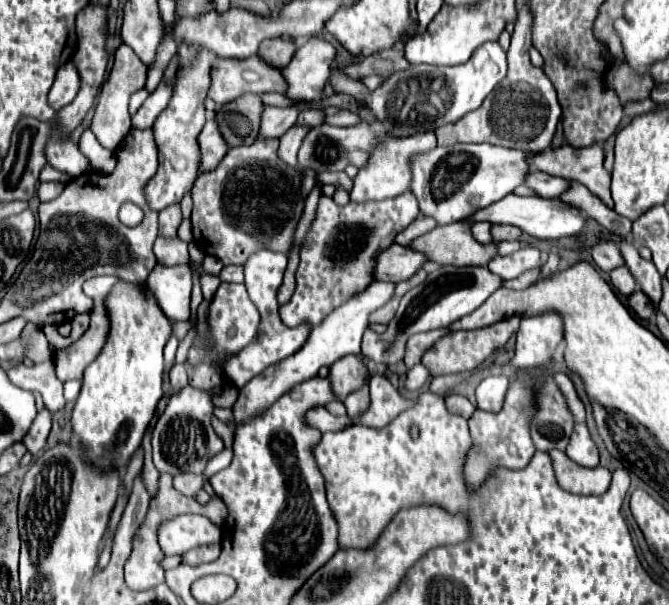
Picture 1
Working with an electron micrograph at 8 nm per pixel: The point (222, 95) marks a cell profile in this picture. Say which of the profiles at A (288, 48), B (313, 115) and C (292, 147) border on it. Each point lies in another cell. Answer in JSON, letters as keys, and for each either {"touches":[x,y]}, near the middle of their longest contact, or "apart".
{"A":{"touches":[268,61]},"B":"apart","C":"apart"}

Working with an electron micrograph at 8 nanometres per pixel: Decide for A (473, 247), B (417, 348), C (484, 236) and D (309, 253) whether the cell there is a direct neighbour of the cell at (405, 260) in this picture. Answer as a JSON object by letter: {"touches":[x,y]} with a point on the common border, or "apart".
{"A":{"touches":[422,252]},"B":"apart","C":"apart","D":{"touches":[378,257]}}

